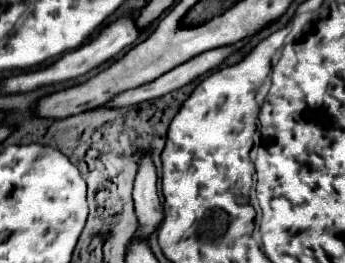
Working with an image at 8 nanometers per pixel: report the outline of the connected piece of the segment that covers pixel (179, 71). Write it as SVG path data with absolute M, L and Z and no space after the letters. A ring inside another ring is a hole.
M247 36L247 38L243 38L243 40L235 42L235 44L229 44L229 46L207 50L207 52L191 58L189 62L165 72L163 76L159 76L157 80L153 80L149 84L143 84L139 88L127 90L127 92L121 92L119 96L109 100L107 106L129 106L129 104L139 104L139 102L147 102L147 100L165 96L165 94L169 94L169 92L193 82L195 78L211 72L213 68L221 66L227 56L231 56L237 50L241 50L249 40L251 40L251 36Z

